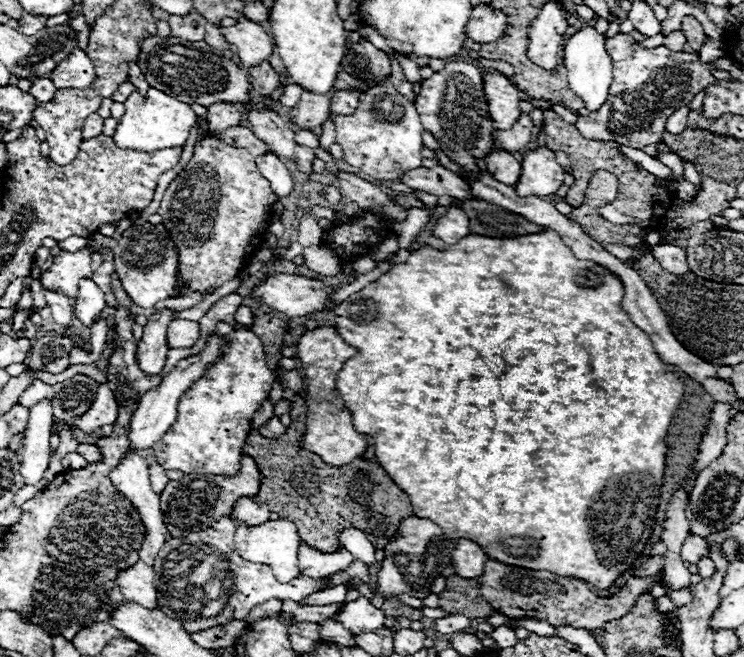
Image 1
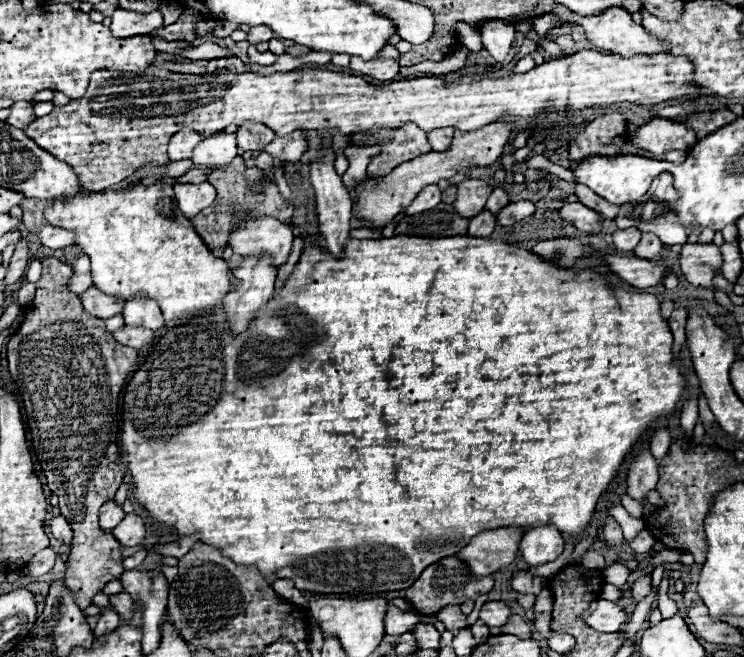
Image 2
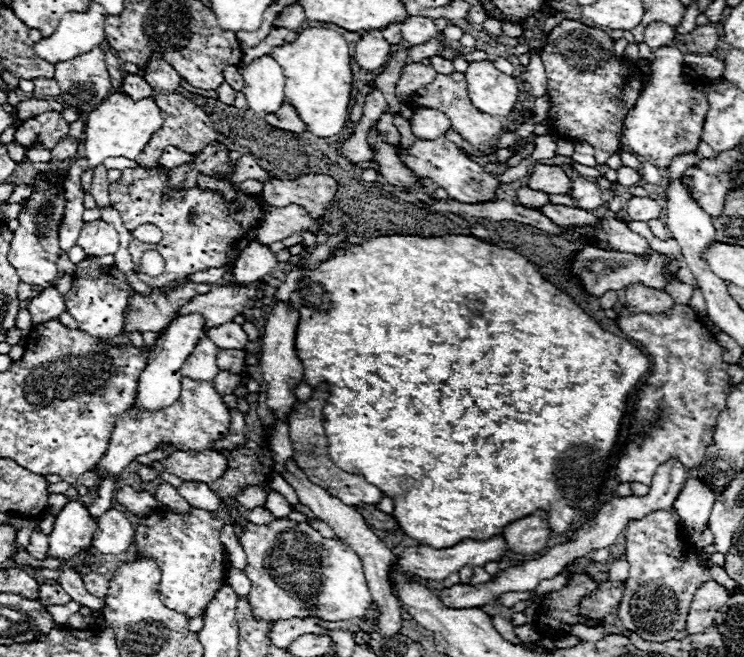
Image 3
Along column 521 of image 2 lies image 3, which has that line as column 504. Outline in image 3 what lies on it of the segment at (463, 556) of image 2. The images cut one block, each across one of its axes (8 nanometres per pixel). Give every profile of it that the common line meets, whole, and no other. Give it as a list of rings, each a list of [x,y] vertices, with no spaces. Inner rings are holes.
[[[534,512],[532,516],[526,516],[514,524],[508,524],[502,530],[502,536],[506,540],[508,552],[520,554],[520,556],[536,554],[542,548],[546,548],[546,540],[550,536],[548,516],[546,512]]]

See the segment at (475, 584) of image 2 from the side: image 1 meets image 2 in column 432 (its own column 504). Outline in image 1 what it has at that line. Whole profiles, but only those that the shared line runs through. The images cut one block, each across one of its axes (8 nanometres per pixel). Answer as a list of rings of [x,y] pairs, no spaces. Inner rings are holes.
[[[488,560],[484,574],[480,578],[476,578],[480,584],[480,592],[484,596],[486,602],[490,602],[498,612],[502,612],[508,618],[540,618],[540,620],[548,620],[554,626],[572,626],[572,628],[588,628],[588,630],[596,630],[602,628],[606,622],[610,620],[618,620],[622,616],[628,614],[628,610],[634,606],[634,602],[638,600],[638,596],[642,592],[648,592],[654,584],[662,582],[662,574],[656,578],[630,578],[616,594],[612,596],[596,596],[588,584],[580,578],[572,578],[572,576],[554,576],[548,570],[528,570],[528,568],[520,568],[520,566],[510,566],[510,564],[502,564],[498,560]]]

